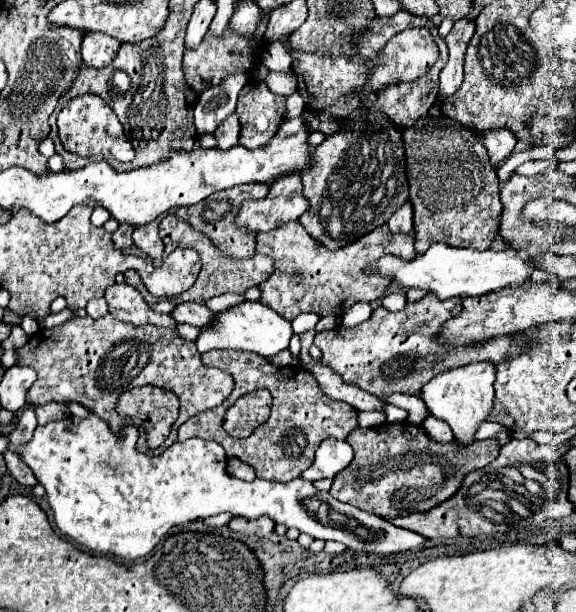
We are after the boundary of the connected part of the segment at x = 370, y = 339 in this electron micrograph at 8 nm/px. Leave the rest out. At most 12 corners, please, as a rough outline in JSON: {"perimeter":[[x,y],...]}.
{"perimeter":[[427,293],[315,335],[321,363],[365,391],[523,355],[527,331],[447,347],[461,299]]}

